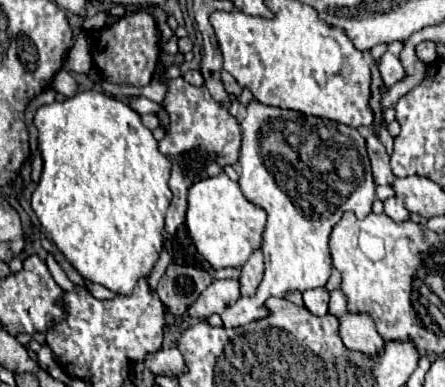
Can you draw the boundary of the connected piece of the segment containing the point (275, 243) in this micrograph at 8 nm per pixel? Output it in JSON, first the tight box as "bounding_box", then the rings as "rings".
{"bounding_box":[221,100,375,328],"rings":[[[251,100],[241,120],[241,132],[239,186],[247,200],[267,212],[261,246],[265,274],[255,296],[239,298],[221,314],[225,328],[243,326],[267,316],[265,300],[271,296],[285,298],[287,290],[303,292],[325,286],[333,268],[327,246],[331,228],[345,210],[353,210],[357,218],[365,218],[375,200],[365,138],[355,128],[333,124],[329,130],[317,128],[315,134],[315,116]]]}

